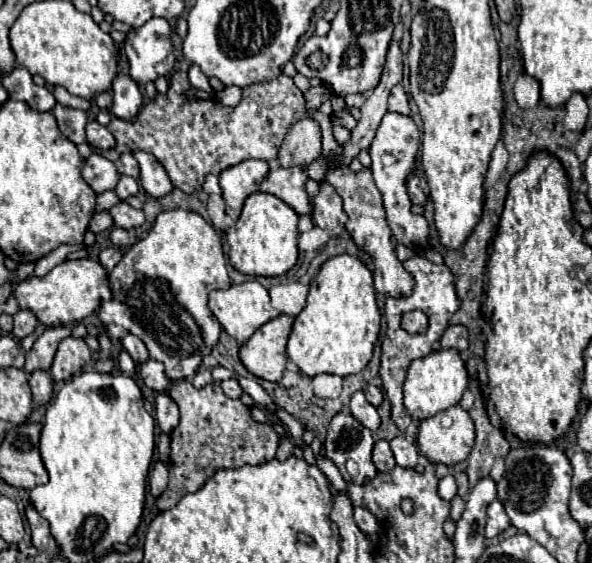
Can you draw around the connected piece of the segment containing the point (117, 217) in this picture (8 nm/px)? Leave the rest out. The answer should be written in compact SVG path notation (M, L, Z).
M119 202L119 204L113 206L109 212L113 214L115 226L125 228L125 230L139 228L139 226L145 222L145 214L143 214L143 210L135 210L135 208L131 208L127 202Z

